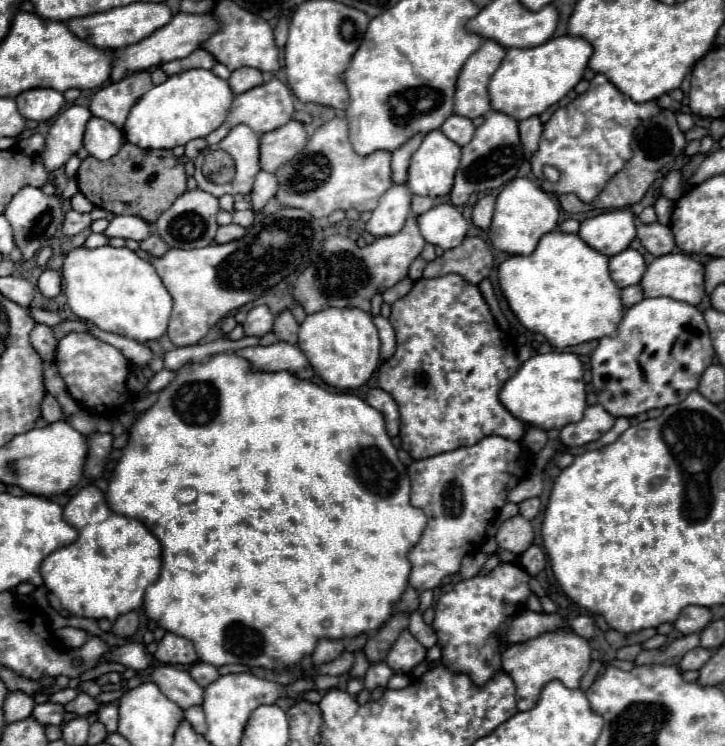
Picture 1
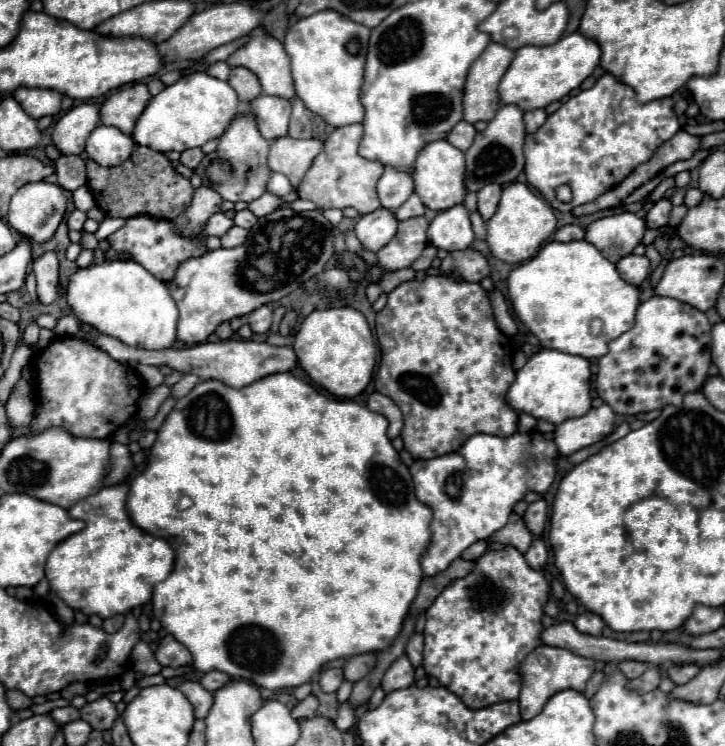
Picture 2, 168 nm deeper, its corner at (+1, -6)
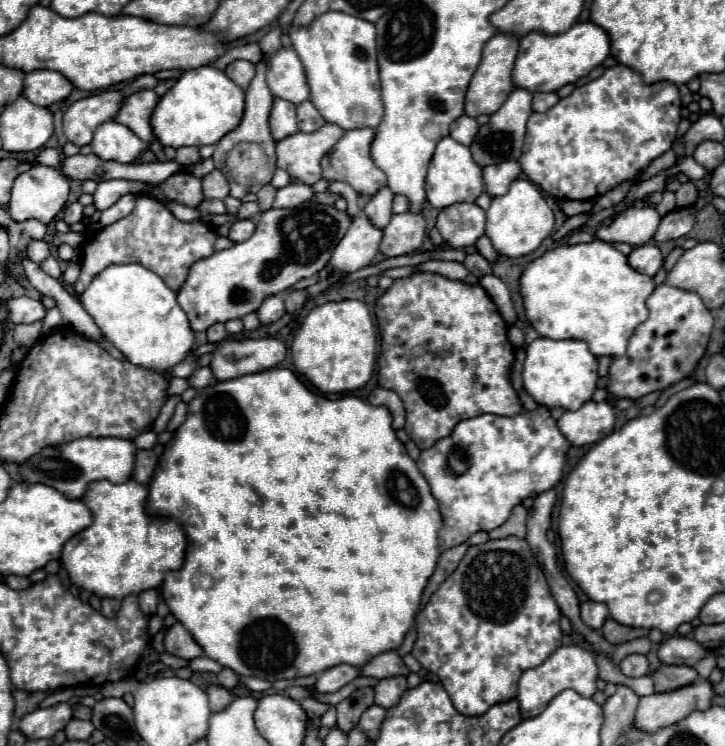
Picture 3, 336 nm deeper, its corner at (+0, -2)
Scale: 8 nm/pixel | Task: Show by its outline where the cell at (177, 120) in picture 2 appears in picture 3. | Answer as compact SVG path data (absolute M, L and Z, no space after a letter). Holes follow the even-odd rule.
M202 66L202 70L186 70L178 82L160 98L152 128L162 146L204 146L216 144L222 136L232 132L244 114L244 90L236 86L216 66Z

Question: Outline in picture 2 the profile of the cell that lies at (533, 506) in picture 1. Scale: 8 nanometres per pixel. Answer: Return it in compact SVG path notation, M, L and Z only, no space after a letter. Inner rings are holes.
M537 500L537 502L529 504L523 520L525 520L525 524L529 526L529 530L533 534L541 534L543 528L545 528L545 520L547 520L547 504L545 504L545 500Z

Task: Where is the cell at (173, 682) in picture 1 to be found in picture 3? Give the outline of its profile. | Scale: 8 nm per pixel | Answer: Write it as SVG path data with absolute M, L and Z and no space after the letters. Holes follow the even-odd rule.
M208 686L206 692L208 692L208 698L210 698L210 710L212 712L226 710L230 706L230 702L236 698L234 692L230 692L226 688L220 688L220 686Z

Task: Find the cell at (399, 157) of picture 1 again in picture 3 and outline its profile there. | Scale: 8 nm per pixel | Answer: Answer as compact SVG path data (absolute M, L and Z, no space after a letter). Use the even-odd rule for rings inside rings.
M384 186L382 190L378 190L378 194L372 196L372 200L364 208L366 218L380 230L384 230L392 218L392 198L394 198L392 190Z

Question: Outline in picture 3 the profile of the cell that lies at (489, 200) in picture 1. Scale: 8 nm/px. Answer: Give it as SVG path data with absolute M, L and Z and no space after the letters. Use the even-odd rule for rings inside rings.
M516 160L486 166L486 168L484 168L486 192L488 192L490 196L502 196L502 194L506 194L508 186L518 178L520 172L522 172L522 170L520 170L520 164L518 164Z

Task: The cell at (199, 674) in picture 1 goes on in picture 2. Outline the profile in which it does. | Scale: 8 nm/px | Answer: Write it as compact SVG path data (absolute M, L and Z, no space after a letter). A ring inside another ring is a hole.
M211 670L211 672L203 674L203 678L201 678L199 682L201 682L201 686L203 686L205 690L215 692L215 690L219 690L221 686L225 686L229 680L231 680L231 676L229 676L229 674L219 672L219 670Z

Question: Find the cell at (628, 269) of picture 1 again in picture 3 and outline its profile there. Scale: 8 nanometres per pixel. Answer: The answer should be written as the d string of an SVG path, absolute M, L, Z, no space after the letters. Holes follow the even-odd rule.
M654 244L636 246L628 258L630 258L630 266L634 266L634 270L642 270L642 274L650 274L650 276L654 276L662 268L662 262L664 262L660 248Z

